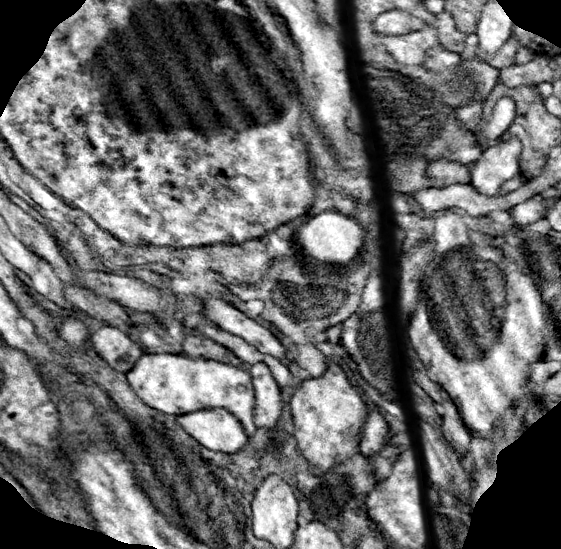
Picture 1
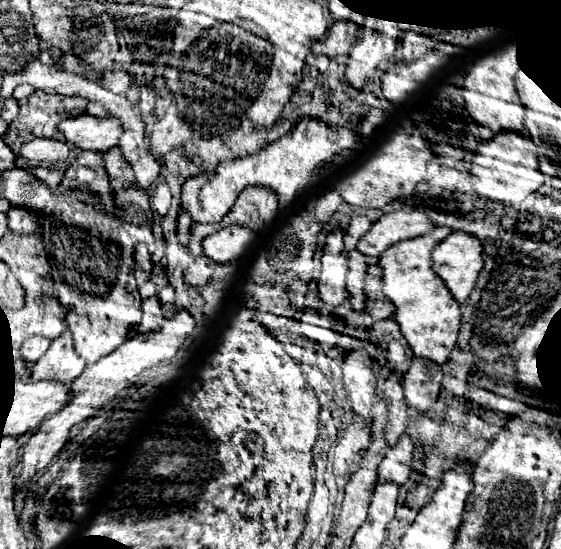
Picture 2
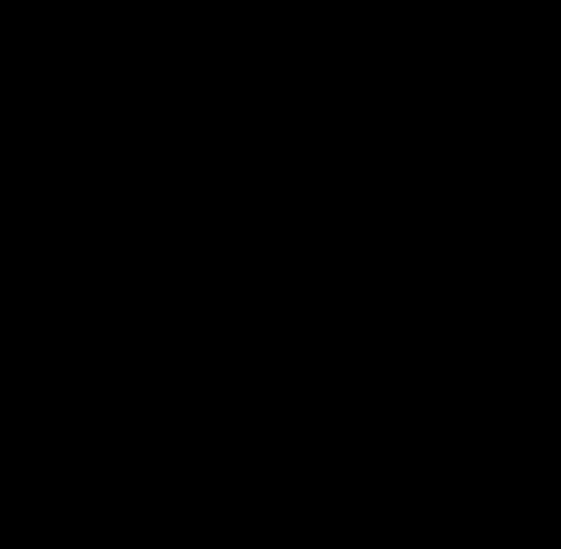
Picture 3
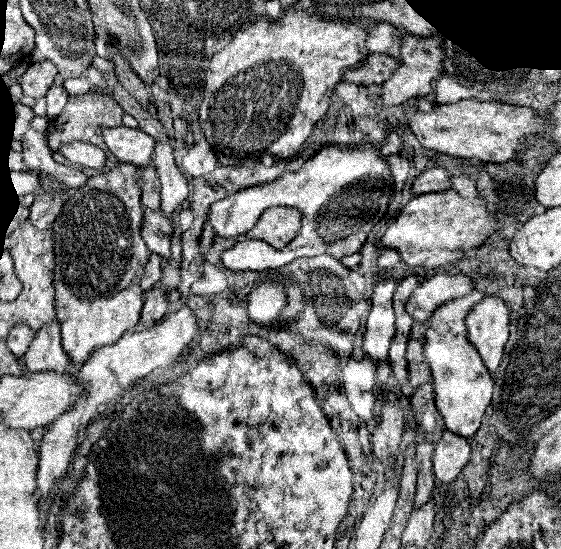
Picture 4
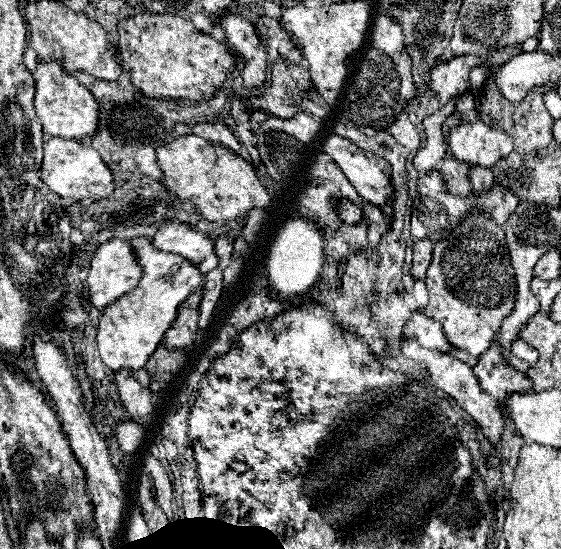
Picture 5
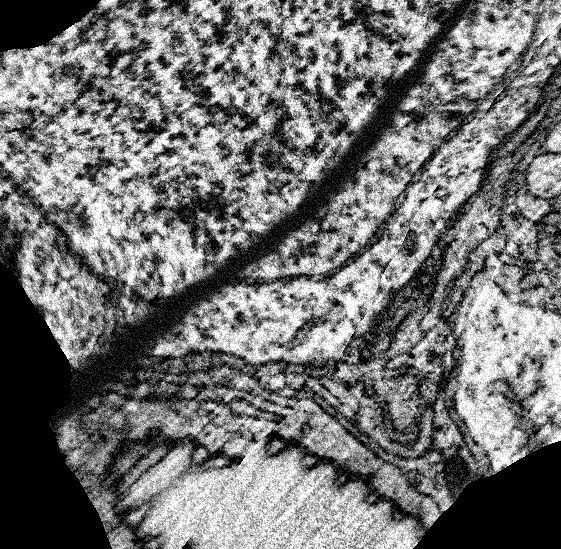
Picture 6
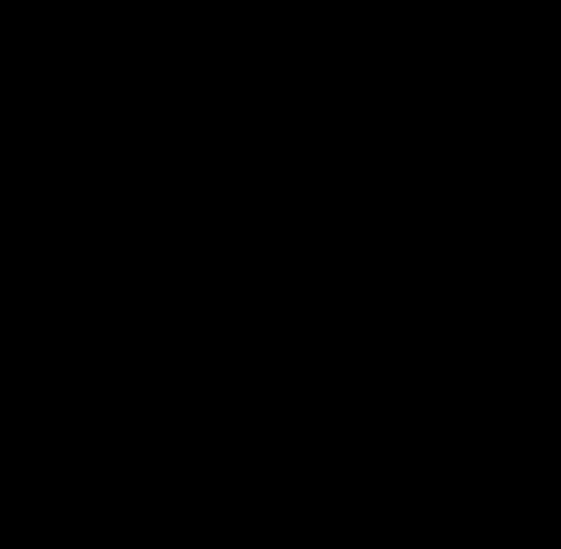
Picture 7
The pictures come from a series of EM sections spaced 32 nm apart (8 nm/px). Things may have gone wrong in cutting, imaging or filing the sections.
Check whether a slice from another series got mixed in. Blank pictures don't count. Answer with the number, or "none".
6

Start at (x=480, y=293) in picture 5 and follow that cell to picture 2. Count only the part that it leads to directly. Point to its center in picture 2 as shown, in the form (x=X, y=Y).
(x=89, y=252)

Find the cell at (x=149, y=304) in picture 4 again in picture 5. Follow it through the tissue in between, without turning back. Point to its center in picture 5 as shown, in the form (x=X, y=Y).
(x=425, y=331)

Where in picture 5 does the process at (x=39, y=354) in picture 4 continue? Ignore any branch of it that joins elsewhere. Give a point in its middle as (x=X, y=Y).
(x=496, y=377)

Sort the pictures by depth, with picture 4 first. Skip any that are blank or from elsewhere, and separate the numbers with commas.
4, 2, 1, 5

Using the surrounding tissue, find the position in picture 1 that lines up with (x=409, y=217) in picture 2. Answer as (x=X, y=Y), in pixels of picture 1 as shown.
(x=273, y=416)

